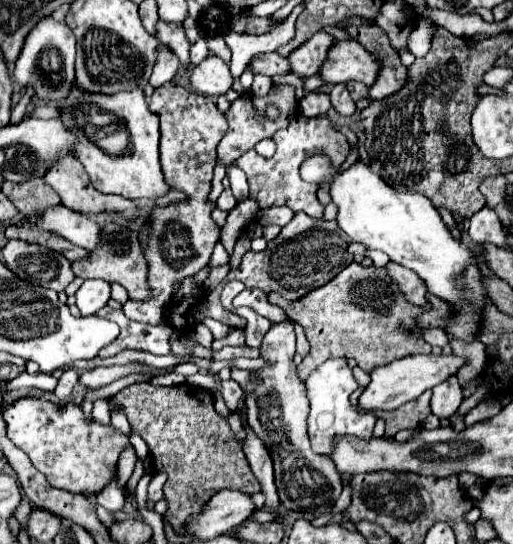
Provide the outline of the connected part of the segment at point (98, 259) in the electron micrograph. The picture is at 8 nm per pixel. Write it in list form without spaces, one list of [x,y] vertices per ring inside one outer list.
[[[106,225],[102,227],[102,241],[90,253],[90,259],[84,259],[82,263],[72,263],[74,275],[82,279],[104,279],[108,283],[120,283],[130,299],[136,301],[146,301],[150,299],[150,285],[148,285],[148,263],[142,255],[140,243],[138,243],[138,233],[130,231],[128,227],[116,227],[116,225]]]

